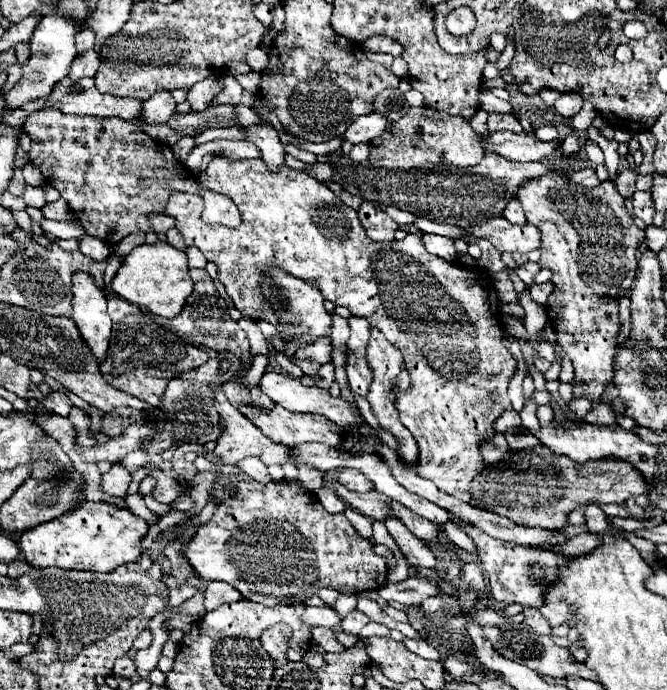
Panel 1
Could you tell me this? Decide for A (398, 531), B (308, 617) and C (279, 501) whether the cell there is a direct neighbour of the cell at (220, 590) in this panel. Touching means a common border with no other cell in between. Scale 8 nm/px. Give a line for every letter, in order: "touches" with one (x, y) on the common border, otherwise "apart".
A: apart
B: apart
C: touches (228, 584)

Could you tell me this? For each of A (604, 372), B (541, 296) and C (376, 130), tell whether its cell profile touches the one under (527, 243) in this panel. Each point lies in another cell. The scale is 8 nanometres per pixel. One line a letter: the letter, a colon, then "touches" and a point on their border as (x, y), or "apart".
A: touches (539, 231)
B: apart
C: apart

